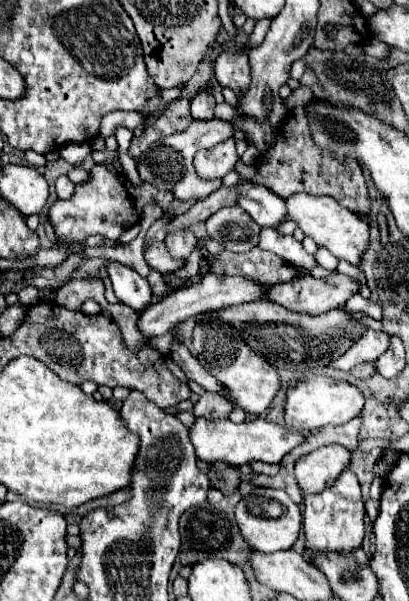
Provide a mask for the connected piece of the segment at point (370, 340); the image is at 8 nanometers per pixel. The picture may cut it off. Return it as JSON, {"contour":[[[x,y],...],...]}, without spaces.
{"contour":[[[367,329],[367,333],[355,345],[351,345],[351,349],[347,349],[347,353],[343,353],[343,357],[337,357],[337,361],[331,361],[329,367],[339,369],[339,371],[349,371],[351,367],[355,367],[359,363],[365,363],[365,361],[373,363],[387,349],[389,339],[391,337],[387,333]]]}

